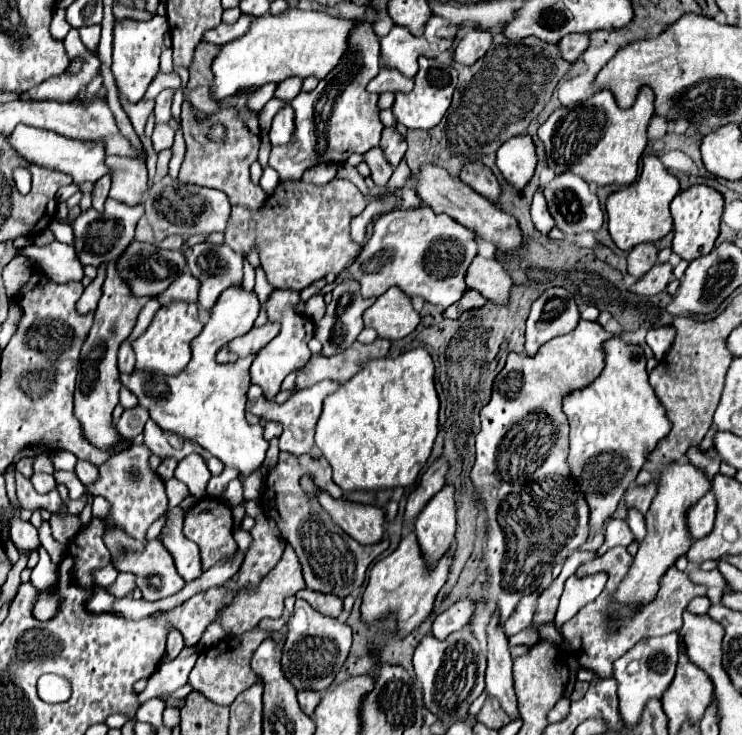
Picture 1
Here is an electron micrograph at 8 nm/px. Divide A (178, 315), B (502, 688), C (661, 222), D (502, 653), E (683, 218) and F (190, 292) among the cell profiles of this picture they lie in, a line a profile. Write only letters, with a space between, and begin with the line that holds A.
A
B D
C
E
F

